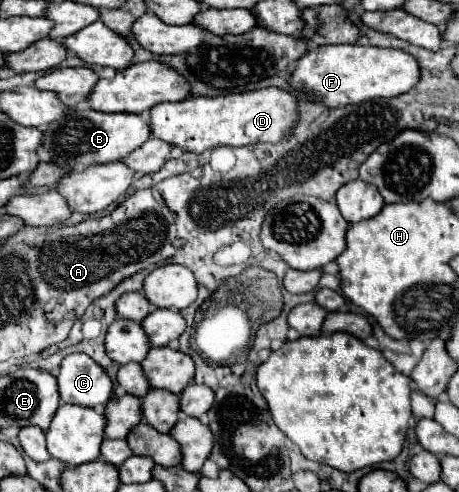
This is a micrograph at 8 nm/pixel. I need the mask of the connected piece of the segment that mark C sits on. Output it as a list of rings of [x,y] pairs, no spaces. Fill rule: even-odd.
[[[69,354],[61,362],[57,382],[61,404],[79,404],[93,408],[107,404],[113,394],[113,382],[109,374],[87,354]]]

